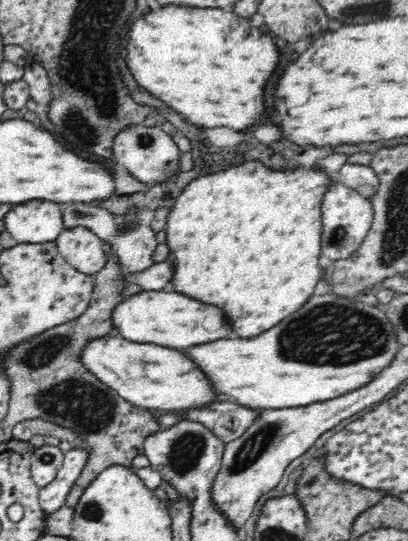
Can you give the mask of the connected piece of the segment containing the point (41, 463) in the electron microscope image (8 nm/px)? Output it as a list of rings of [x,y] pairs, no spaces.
[[[57,446],[36,448],[31,458],[31,474],[41,488],[56,480],[58,470],[63,467],[65,454]]]

